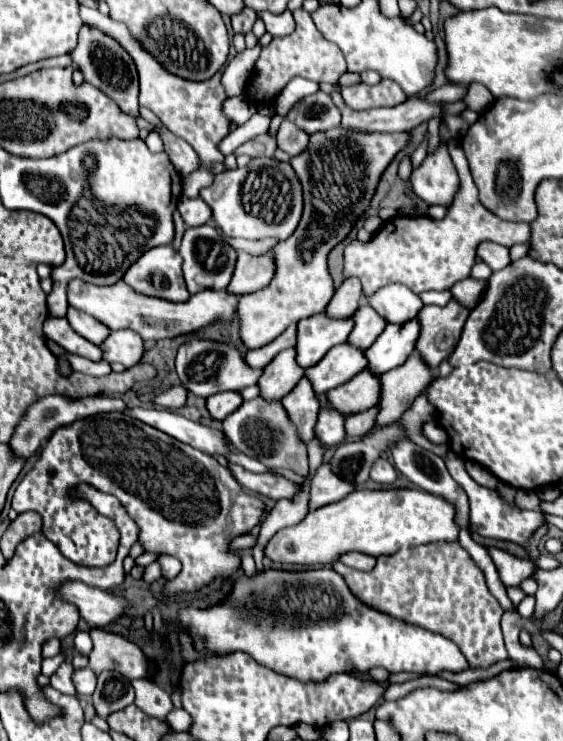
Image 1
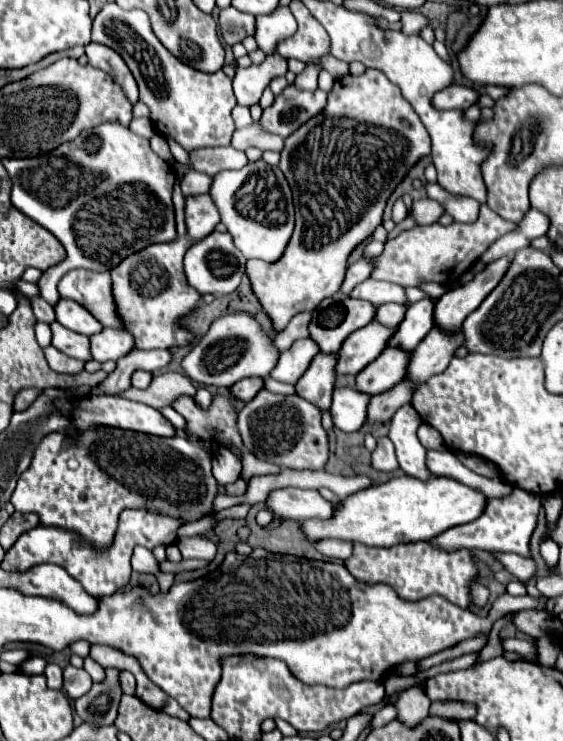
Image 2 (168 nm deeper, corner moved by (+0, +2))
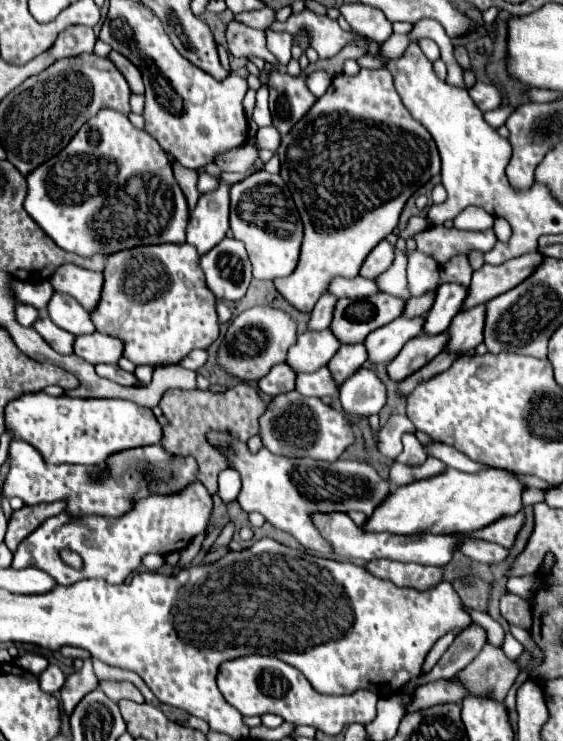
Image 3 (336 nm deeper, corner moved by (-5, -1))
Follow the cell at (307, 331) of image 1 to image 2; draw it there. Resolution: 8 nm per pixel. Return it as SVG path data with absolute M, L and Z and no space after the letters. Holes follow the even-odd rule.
M323 299L309 321L309 337L321 353L337 353L341 343L353 331L371 323L375 307L361 299Z

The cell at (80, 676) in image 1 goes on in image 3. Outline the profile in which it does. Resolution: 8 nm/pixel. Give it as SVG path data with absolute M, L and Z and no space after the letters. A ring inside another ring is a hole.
M86 658L82 670L68 676L62 686L62 710L70 716L72 710L76 708L76 704L94 688L98 688L98 680L92 672L92 660Z

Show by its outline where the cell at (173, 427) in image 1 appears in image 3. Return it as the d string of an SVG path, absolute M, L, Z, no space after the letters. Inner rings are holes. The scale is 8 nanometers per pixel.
M30 392L8 402L4 410L6 430L40 452L46 464L102 464L114 452L128 448L158 444L162 426L156 422L150 408L128 400L106 398L70 398L48 396L46 392Z

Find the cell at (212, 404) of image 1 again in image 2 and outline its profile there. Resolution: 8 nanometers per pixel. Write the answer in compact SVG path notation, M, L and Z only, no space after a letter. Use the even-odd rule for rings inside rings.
M259 377L241 379L241 381L237 381L235 385L229 387L231 395L233 395L235 399L239 399L239 401L245 401L245 403L251 401L251 399L257 395L259 389L263 389L263 379L259 379Z

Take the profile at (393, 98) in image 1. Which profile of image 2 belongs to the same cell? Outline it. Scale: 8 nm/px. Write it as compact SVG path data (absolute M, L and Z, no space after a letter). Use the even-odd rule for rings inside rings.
M367 69L361 77L345 75L335 81L329 93L327 109L301 125L293 135L285 139L281 151L281 171L285 173L295 201L295 231L281 255L281 261L269 265L267 261L249 259L245 275L251 283L251 291L259 299L263 311L279 333L287 327L289 319L301 311L311 313L323 299L333 297L345 277L349 253L367 239L381 223L385 203L405 173L431 151L431 139L413 107L405 107L405 97L393 85L385 73Z

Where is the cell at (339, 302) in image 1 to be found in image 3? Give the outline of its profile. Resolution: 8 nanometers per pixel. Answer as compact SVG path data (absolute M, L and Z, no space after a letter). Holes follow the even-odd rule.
M382 240L364 260L362 268L360 268L360 276L362 278L370 278L374 280L376 276L380 276L382 272L386 272L390 268L390 264L394 262L394 246L388 240Z

